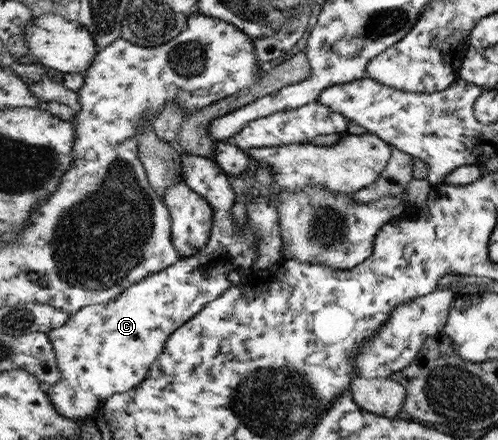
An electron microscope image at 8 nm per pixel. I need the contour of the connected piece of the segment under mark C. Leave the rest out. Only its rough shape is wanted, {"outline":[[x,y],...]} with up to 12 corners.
{"outline":[[183,152],[214,225],[198,255],[50,333],[72,420],[101,414],[160,362],[171,336],[252,268],[231,177]]}

